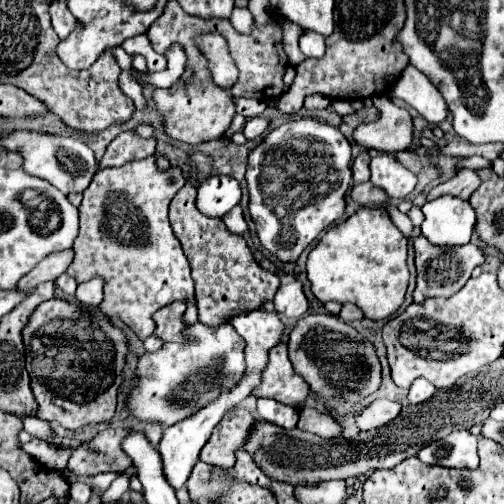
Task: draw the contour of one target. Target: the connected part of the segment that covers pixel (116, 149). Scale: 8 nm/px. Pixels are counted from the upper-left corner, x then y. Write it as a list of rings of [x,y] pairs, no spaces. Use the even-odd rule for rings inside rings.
[[[122,132],[108,144],[108,148],[100,160],[100,168],[124,166],[126,162],[148,158],[154,152],[156,152],[156,140],[154,138],[142,140],[134,132]]]

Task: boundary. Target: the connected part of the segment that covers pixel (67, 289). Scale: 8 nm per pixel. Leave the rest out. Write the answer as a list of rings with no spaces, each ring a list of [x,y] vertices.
[[[62,274],[62,276],[56,280],[56,286],[58,286],[58,288],[64,292],[64,294],[68,294],[68,296],[74,296],[78,282],[76,282],[72,276],[68,276],[68,274]]]

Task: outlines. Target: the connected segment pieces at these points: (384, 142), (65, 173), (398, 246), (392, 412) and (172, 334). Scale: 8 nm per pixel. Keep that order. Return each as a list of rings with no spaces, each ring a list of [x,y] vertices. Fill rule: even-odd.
[[[376,96],[376,106],[382,112],[378,120],[360,124],[354,130],[356,144],[376,148],[380,152],[400,152],[412,142],[412,118],[404,108],[390,102],[388,96]]]
[[[14,130],[14,132],[8,132],[2,136],[2,146],[8,150],[20,150],[24,156],[22,168],[36,178],[48,180],[52,186],[62,190],[66,196],[70,192],[84,192],[98,170],[98,162],[94,158],[94,152],[78,138],[50,136],[50,134],[28,132],[28,130]]]
[[[360,208],[346,222],[336,224],[322,236],[308,254],[306,272],[312,292],[322,303],[350,302],[356,304],[366,318],[382,320],[392,316],[404,302],[410,278],[406,266],[406,238],[384,208]]]
[[[374,400],[370,406],[366,406],[366,408],[358,414],[356,426],[358,426],[358,430],[380,428],[380,426],[388,424],[390,420],[394,420],[398,414],[400,414],[400,404],[398,404],[398,402]]]
[[[172,302],[160,308],[154,314],[154,322],[156,322],[154,334],[164,342],[183,342],[185,338],[181,332],[186,328],[186,322],[182,318],[184,310],[186,310],[184,302]]]

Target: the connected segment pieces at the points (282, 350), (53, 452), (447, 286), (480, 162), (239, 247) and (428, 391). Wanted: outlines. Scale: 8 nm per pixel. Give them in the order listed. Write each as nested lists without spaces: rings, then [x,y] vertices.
[[[280,342],[270,350],[268,366],[262,372],[262,384],[258,384],[252,390],[252,394],[256,398],[270,396],[296,410],[306,406],[310,390],[308,390],[308,384],[304,382],[304,378],[294,372],[294,368],[288,360],[286,342]]]
[[[30,440],[30,442],[22,444],[22,450],[28,452],[30,456],[34,456],[48,470],[58,470],[58,472],[68,464],[68,458],[72,454],[72,448],[66,448],[64,452],[58,452],[56,448],[48,446],[42,440]]]
[[[422,234],[414,238],[416,250],[416,288],[412,292],[414,302],[422,302],[428,298],[450,298],[454,296],[470,278],[472,270],[484,262],[484,254],[472,242],[460,248],[440,248],[430,244]]]
[[[470,156],[470,158],[466,158],[466,160],[462,160],[460,164],[458,164],[458,168],[490,168],[492,166],[492,162],[490,160],[486,160],[486,158],[482,158],[482,156]]]
[[[188,180],[184,184],[184,188],[174,196],[174,200],[170,204],[170,224],[174,228],[176,238],[182,244],[184,254],[188,256],[188,262],[190,262],[190,268],[192,268],[192,274],[194,274],[199,322],[216,327],[228,322],[240,310],[256,310],[262,302],[274,298],[274,294],[276,294],[276,290],[280,286],[278,276],[268,272],[268,270],[264,270],[264,268],[260,268],[256,264],[250,248],[246,246],[246,240],[242,236],[230,234],[220,218],[208,218],[202,212],[198,212],[198,208],[196,208],[196,188],[194,188],[192,180]]]
[[[416,378],[410,386],[408,400],[410,400],[410,404],[420,404],[420,402],[428,400],[434,392],[436,392],[436,388],[426,378]]]

